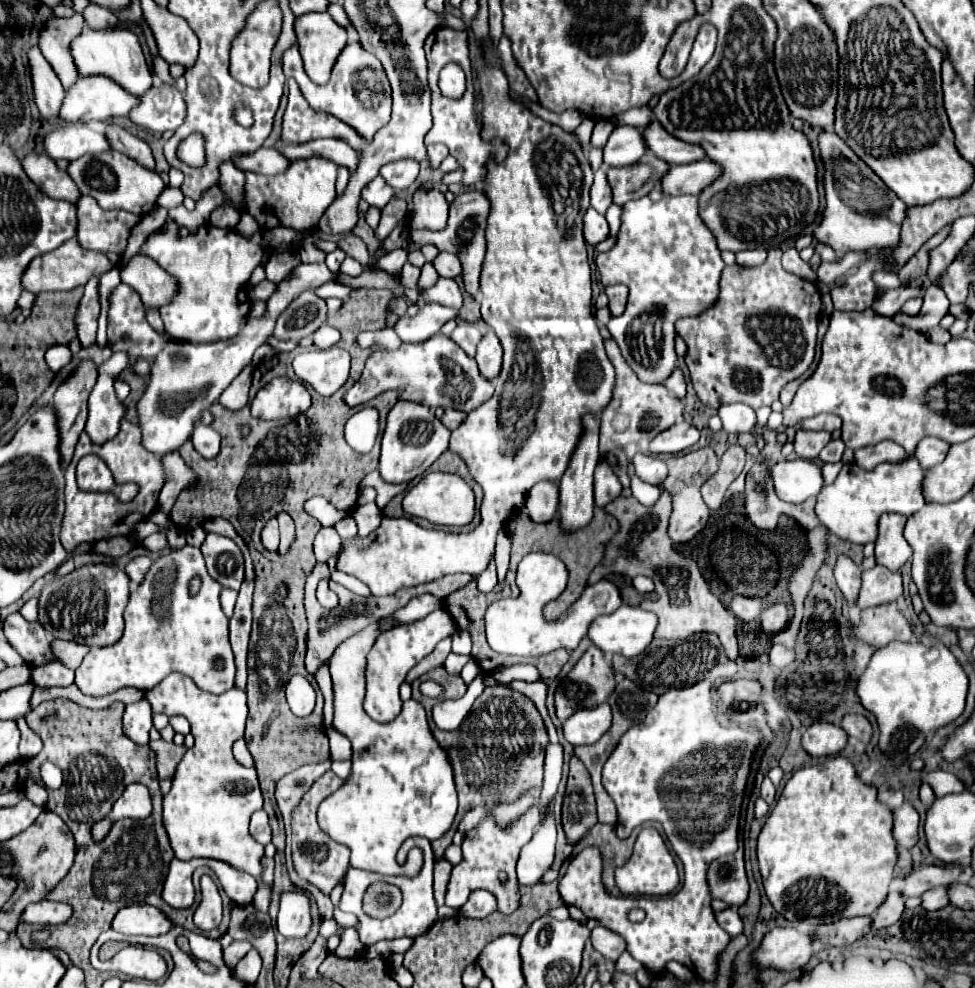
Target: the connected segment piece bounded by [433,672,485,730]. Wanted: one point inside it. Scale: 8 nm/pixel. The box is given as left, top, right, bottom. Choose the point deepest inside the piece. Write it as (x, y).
(448, 714)

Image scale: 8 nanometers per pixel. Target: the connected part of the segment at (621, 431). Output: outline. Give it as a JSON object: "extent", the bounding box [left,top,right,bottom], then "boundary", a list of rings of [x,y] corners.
{"extent":[599,338,685,452],"boundary":[[[607,338],[605,348],[607,348],[607,354],[609,354],[613,366],[615,366],[617,384],[615,384],[611,404],[601,414],[599,450],[601,452],[613,452],[617,448],[625,448],[627,444],[637,444],[643,438],[653,440],[659,432],[667,430],[669,426],[673,426],[677,422],[677,418],[685,410],[685,404],[677,396],[667,392],[667,388],[663,384],[645,384],[645,382],[641,382],[637,378],[637,374],[631,372],[631,368],[623,360],[615,338]]]}

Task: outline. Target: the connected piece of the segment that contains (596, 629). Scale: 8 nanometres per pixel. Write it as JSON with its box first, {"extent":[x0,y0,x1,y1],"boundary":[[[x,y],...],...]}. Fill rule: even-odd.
{"extent":[589,604,657,658],"boundary":[[[623,604],[617,612],[599,616],[589,628],[589,638],[605,654],[633,658],[651,644],[655,628],[657,616],[653,612]]]}

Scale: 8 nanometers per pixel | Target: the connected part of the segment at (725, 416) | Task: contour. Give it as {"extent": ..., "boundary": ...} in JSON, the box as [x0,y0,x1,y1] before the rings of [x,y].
{"extent":[719,402,755,432],"boundary":[[[741,402],[719,408],[719,418],[727,432],[751,432],[755,426],[755,412]]]}

